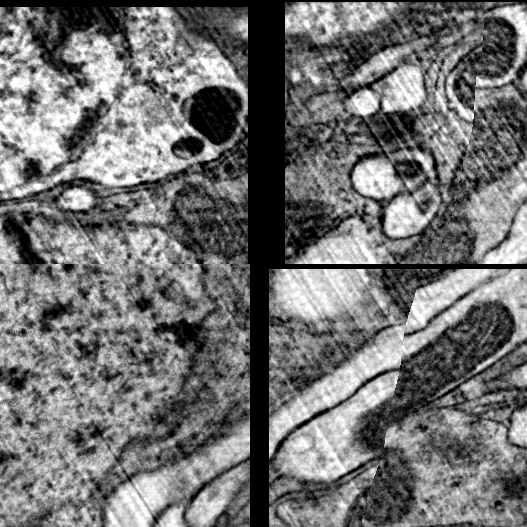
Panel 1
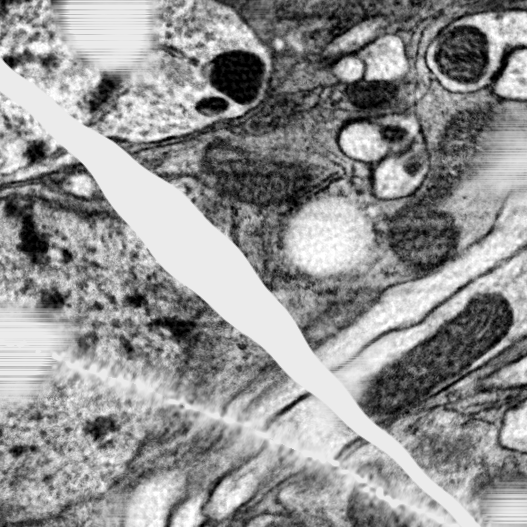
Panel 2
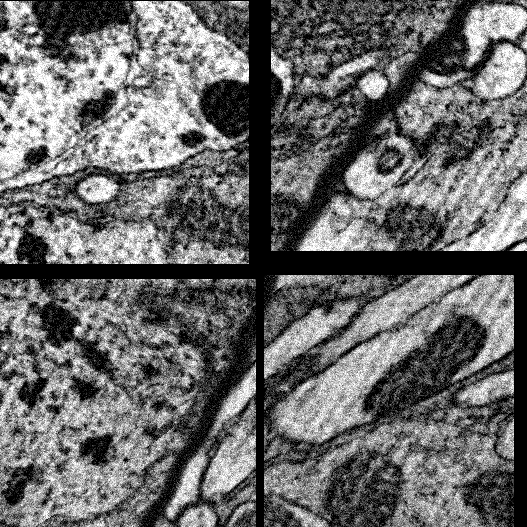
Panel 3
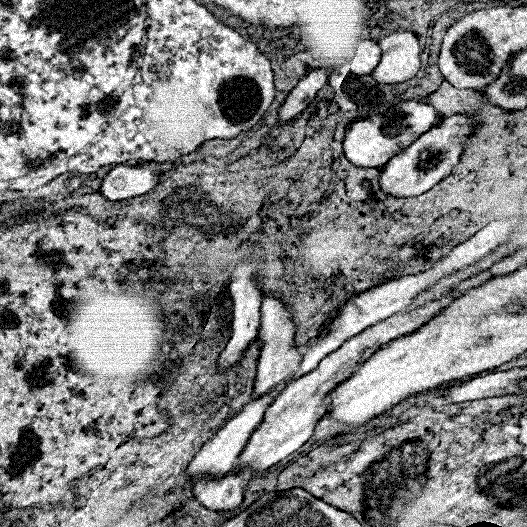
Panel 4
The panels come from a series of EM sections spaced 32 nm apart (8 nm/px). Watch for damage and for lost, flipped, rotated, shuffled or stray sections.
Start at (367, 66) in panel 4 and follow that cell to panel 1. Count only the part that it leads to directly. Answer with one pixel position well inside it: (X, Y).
(364, 103)

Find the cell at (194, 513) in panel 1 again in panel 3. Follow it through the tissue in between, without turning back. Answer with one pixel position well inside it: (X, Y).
(248, 444)

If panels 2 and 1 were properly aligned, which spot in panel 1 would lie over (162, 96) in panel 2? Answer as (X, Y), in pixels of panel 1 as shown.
(139, 135)

